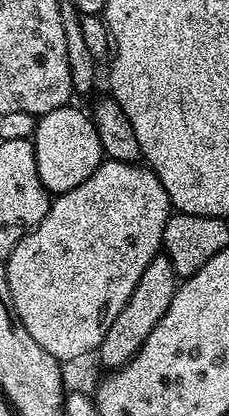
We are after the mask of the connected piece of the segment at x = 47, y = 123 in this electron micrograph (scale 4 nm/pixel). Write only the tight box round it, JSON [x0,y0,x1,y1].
[31,104,103,196]

